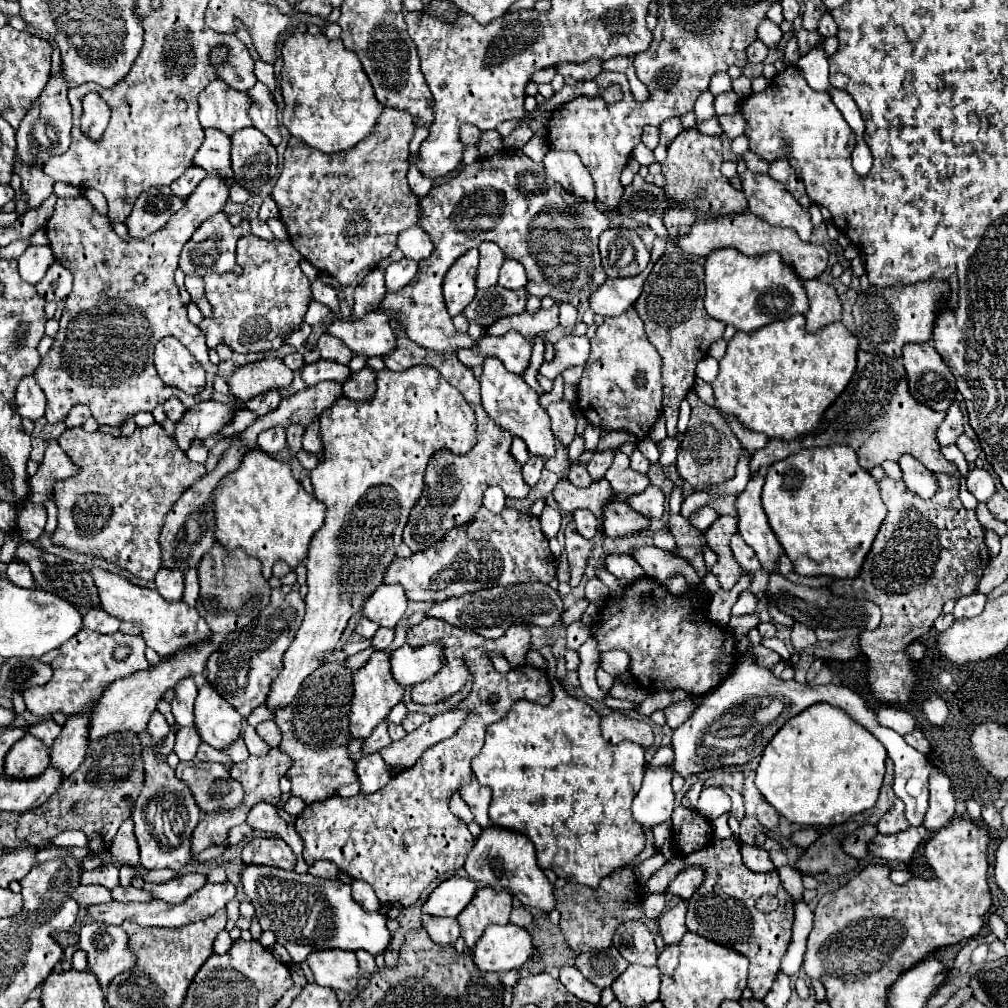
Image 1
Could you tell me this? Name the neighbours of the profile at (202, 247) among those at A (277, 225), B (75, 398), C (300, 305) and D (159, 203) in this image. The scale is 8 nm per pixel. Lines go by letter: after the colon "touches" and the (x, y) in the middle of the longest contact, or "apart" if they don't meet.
A: apart
B: touches (193, 234)
C: touches (235, 261)
D: apart

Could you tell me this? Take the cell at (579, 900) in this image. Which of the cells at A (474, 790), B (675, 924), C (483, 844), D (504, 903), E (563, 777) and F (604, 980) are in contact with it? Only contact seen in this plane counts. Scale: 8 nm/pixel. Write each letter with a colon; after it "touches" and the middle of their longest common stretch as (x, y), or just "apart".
A: apart
B: touches (658, 926)
C: touches (555, 898)
D: apart
E: touches (600, 881)
F: touches (594, 950)

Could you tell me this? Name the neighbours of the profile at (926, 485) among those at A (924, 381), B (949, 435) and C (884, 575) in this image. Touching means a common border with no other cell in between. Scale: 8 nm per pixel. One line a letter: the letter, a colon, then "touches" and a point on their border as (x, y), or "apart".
A: apart
B: apart
C: touches (920, 495)

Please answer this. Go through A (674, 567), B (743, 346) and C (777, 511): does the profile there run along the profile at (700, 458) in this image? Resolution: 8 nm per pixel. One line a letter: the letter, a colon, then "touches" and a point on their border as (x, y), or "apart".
A: apart
B: touches (721, 412)
C: apart

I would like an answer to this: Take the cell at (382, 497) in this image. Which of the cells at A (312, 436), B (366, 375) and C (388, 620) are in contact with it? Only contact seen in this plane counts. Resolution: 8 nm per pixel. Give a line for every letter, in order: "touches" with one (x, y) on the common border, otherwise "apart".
A: touches (320, 434)
B: touches (367, 400)
C: touches (370, 595)

